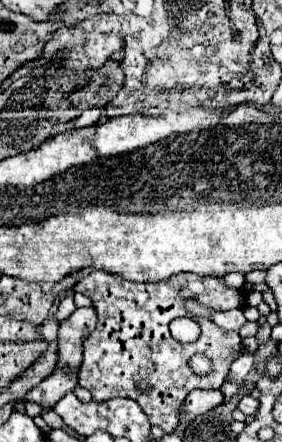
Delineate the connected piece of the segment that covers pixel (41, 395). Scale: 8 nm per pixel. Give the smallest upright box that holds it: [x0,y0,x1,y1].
[17,368,77,406]

